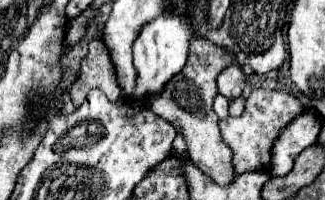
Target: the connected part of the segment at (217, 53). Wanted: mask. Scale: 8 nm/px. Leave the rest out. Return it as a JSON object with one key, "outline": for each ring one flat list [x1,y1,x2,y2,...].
{"outline":[[192,38,188,62,182,68,182,72,176,74,172,80,168,80,162,92,158,92,156,96,150,96,144,102,154,114,168,120,176,128,176,132,184,136,190,160,218,184,230,184,230,180,234,178,234,170,230,162,232,152,220,138,220,132,218,132,220,118,214,114,212,102,214,102,214,96,218,94,216,76,234,62,236,62,234,52,228,52,226,48,220,48,210,40]]}

